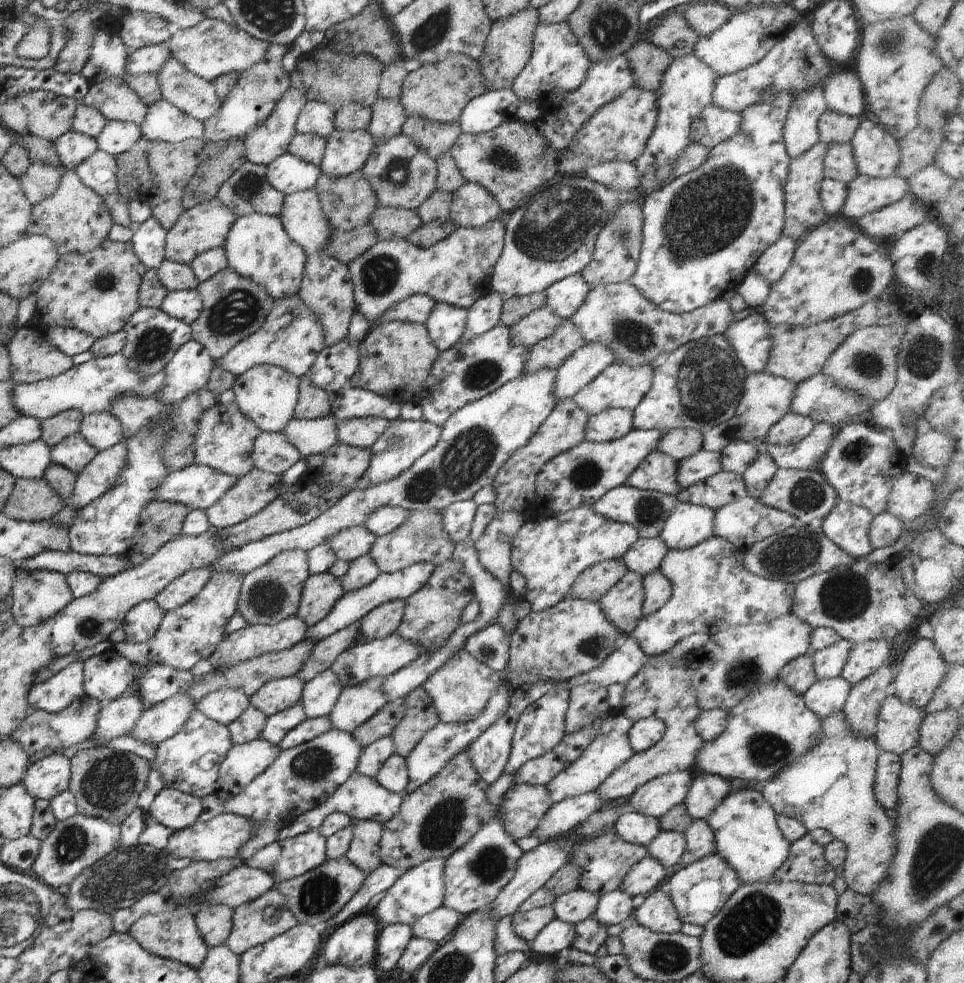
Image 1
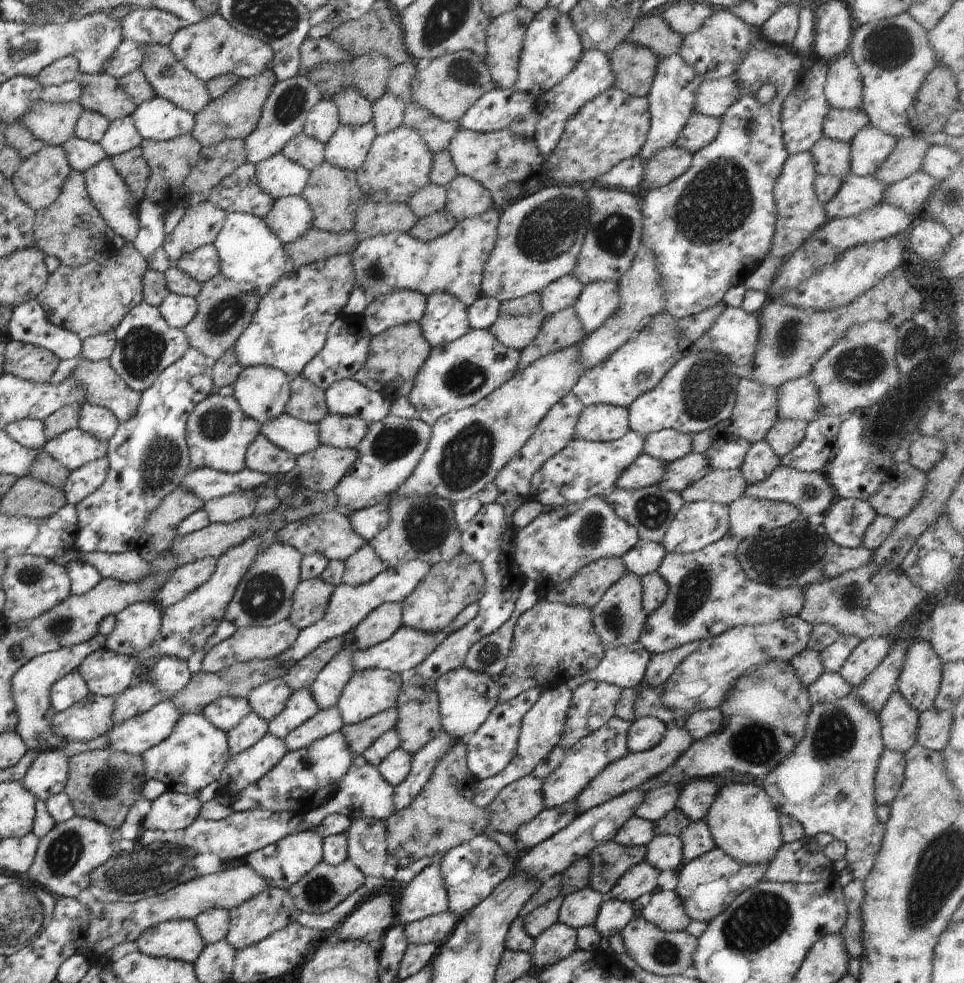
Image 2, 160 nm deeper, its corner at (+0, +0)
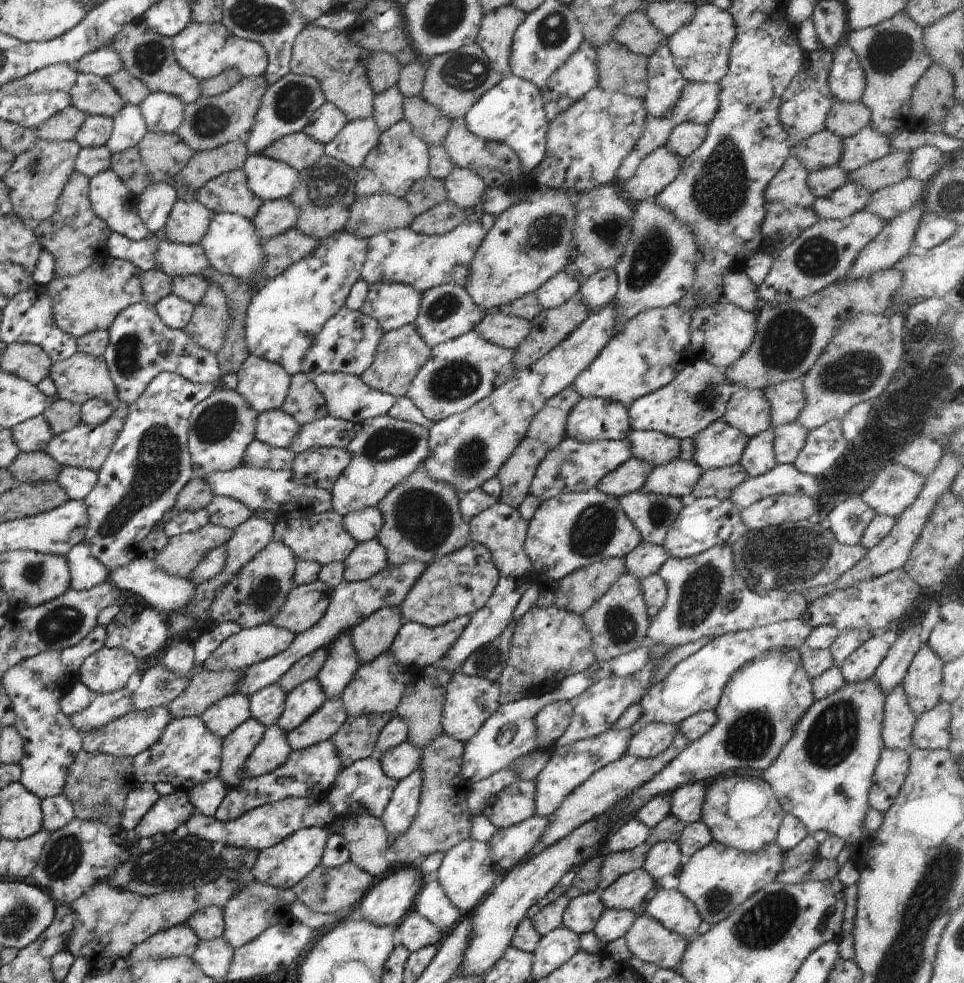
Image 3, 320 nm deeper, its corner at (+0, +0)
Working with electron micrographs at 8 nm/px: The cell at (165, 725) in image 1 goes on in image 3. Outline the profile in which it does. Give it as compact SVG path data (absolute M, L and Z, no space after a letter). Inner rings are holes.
M167 706L150 708L150 710L133 711L102 728L96 728L92 732L82 734L81 741L83 750L90 754L108 754L118 757L136 757L145 752L160 740L164 728L173 720L172 714Z

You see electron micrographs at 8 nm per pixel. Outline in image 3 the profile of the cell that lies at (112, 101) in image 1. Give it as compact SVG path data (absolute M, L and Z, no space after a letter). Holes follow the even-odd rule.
M78 73L78 79L69 94L71 105L87 116L114 118L126 104L108 79L94 74Z

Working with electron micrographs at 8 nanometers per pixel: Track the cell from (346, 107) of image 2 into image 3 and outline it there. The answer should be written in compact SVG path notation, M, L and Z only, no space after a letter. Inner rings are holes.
M307 25L298 34L292 50L290 71L298 75L316 78L325 95L325 100L334 104L349 122L373 119L375 93L369 84L366 60L371 54L352 40L345 32L334 32Z

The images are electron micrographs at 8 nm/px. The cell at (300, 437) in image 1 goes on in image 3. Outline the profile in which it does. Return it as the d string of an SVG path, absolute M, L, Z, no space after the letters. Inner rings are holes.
M281 409L264 412L257 417L255 440L272 447L289 449L300 424Z

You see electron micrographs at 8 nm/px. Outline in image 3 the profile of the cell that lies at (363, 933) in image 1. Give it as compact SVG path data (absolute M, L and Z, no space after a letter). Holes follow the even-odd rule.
M415 866L392 868L386 878L376 879L369 892L358 903L362 920L374 926L396 926L413 909L414 898L420 892L425 880L418 874Z

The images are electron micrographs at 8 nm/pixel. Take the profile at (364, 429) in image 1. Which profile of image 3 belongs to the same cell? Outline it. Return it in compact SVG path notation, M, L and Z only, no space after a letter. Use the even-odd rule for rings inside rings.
M327 415L303 425L294 436L289 450L300 453L313 447L347 449L356 436L356 424Z

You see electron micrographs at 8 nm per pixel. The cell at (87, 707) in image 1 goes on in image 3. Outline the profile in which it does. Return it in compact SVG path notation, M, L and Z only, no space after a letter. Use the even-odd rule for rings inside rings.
M126 688L110 694L97 695L88 708L72 714L70 722L76 728L76 732L80 734L102 728L102 726L133 712L130 696L132 693Z

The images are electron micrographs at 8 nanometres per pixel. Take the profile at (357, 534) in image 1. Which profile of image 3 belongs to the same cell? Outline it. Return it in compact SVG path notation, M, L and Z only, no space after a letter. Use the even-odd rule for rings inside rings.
M335 511L308 514L308 516L292 519L279 518L273 526L272 538L273 541L288 546L298 560L315 561L322 565L334 562L344 563L359 544L344 528L344 518Z

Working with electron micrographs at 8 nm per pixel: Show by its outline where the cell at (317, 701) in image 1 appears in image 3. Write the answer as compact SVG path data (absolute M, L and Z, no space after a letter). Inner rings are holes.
M340 634L328 648L328 659L316 680L324 690L324 696L332 700L342 695L361 664L349 634Z

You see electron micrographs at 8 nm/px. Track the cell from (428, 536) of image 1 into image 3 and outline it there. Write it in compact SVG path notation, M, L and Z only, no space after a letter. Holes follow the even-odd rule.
M422 463L408 480L394 486L380 500L377 508L384 516L384 526L377 540L386 552L389 565L399 566L409 561L428 565L470 544L468 520L460 514L457 496L452 486L432 480Z

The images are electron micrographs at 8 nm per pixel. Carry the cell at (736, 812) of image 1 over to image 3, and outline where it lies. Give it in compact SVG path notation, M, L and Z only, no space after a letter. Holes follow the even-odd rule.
M724 776L706 790L701 822L710 830L713 841L740 852L752 853L776 843L784 816L774 790L763 779Z

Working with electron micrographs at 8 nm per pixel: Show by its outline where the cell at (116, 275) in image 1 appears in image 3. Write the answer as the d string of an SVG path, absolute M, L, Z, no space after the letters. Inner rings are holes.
M104 256L77 276L55 277L46 286L46 294L52 300L56 326L76 339L88 333L107 330L126 308L145 302L141 290L142 274L143 271L128 260Z

